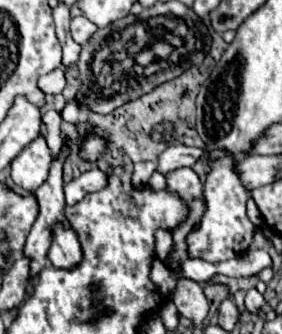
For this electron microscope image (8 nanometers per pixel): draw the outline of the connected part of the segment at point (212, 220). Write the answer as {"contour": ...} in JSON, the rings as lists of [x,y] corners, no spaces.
{"contour":[[[232,158],[216,160],[208,174],[208,180],[204,184],[204,198],[206,198],[208,210],[204,212],[198,230],[194,230],[188,236],[190,258],[202,258],[206,262],[230,260],[230,258],[246,252],[248,244],[252,242],[252,234],[254,234],[256,226],[246,216],[248,192],[244,190],[240,178],[234,174],[232,164],[234,164]]]}

